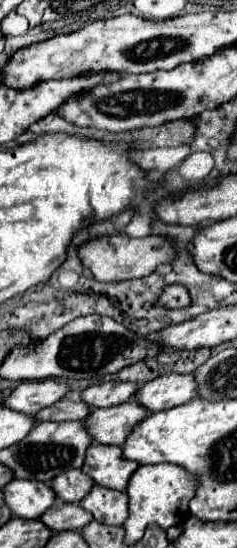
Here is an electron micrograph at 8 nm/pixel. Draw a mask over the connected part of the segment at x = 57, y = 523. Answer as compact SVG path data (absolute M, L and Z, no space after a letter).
M56 500L50 510L40 516L40 520L52 530L52 532L62 532L62 530L80 530L88 522L92 522L90 512L80 508L78 504L66 504Z

